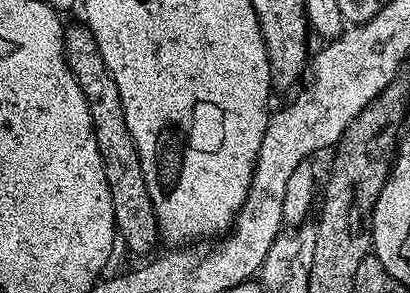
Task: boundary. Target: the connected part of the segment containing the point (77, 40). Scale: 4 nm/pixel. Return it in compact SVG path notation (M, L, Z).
M85 23L68 24L64 28L63 54L73 79L77 79L77 87L81 87L81 95L85 95L85 103L89 103L97 151L101 151L105 179L109 183L109 195L113 199L118 236L132 254L147 253L154 247L155 240L160 240L161 234L153 211L153 199L149 199L149 187L145 187L145 171L141 171L141 159L137 155L133 135L129 135L129 123L125 123L125 111L121 107L121 95L117 95L117 83L109 67L105 67L105 59L101 59L93 31Z

